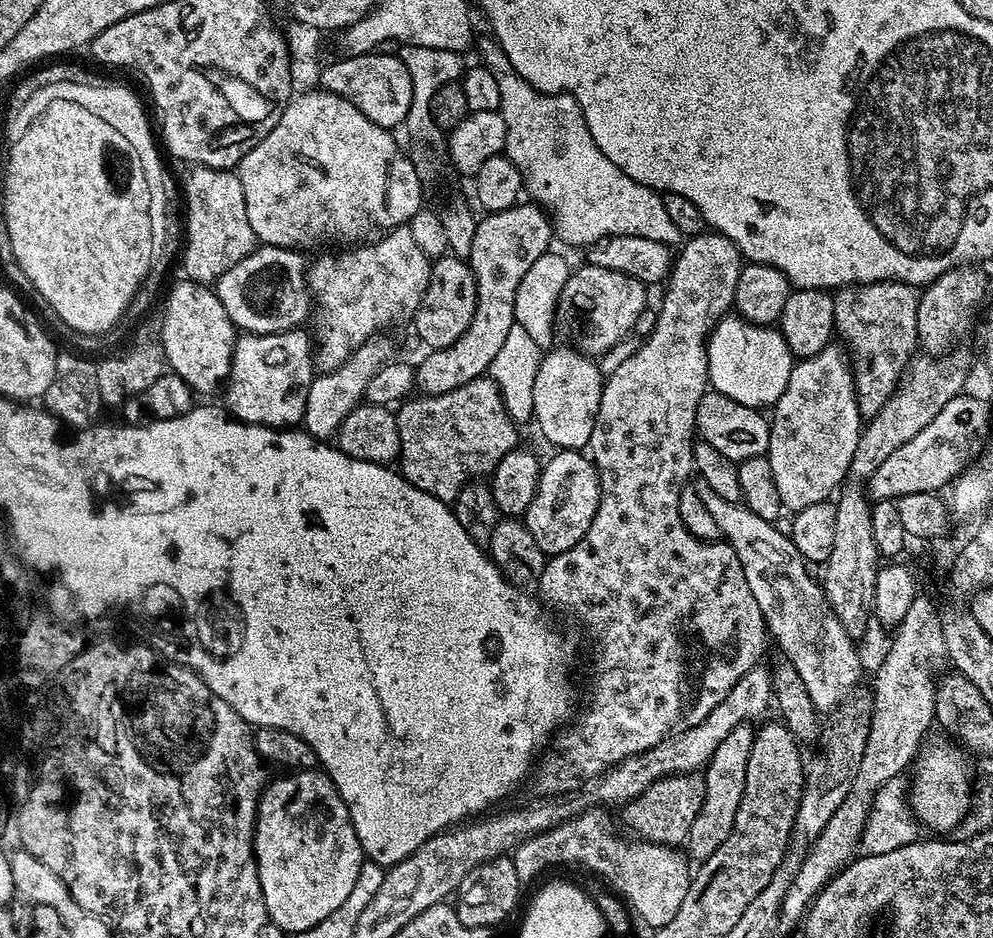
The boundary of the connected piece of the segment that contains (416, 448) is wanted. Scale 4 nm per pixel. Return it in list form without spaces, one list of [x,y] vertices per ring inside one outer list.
[[[487,375],[466,382],[466,386],[458,386],[458,390],[450,390],[446,394],[421,395],[420,400],[414,399],[405,399],[396,412],[400,439],[398,471],[414,487],[430,494],[435,500],[455,502],[465,484],[487,477],[496,469],[501,458],[517,447],[517,425],[506,410],[498,386]]]

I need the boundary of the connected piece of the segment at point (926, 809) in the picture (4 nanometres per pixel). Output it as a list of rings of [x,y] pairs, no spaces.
[[[943,739],[929,748],[920,748],[910,772],[910,791],[907,793],[913,817],[925,829],[933,828],[936,831],[933,833],[936,834],[948,834],[957,829],[974,799],[974,785],[972,786],[972,776],[968,773],[965,749],[957,746],[951,739]]]

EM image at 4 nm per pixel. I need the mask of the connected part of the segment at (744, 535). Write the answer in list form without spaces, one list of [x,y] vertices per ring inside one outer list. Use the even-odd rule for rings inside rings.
[[[697,479],[694,487],[698,498],[706,502],[706,510],[710,510],[714,522],[718,522],[721,537],[738,554],[742,574],[746,574],[746,586],[750,586],[758,610],[762,610],[767,633],[784,651],[783,659],[798,670],[798,678],[806,682],[816,711],[827,714],[851,694],[852,687],[860,680],[860,656],[852,645],[853,637],[830,610],[823,587],[817,577],[815,580],[808,573],[809,565],[794,546],[791,535],[783,536],[775,523],[758,518],[743,503],[718,498],[704,480]]]

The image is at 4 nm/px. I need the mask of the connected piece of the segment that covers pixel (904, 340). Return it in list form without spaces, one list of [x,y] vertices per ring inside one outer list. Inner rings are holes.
[[[895,280],[835,289],[832,297],[836,315],[835,335],[844,339],[842,344],[850,357],[852,380],[856,384],[856,405],[865,417],[875,416],[894,395],[904,367],[917,351],[917,299],[918,292],[913,285]]]

